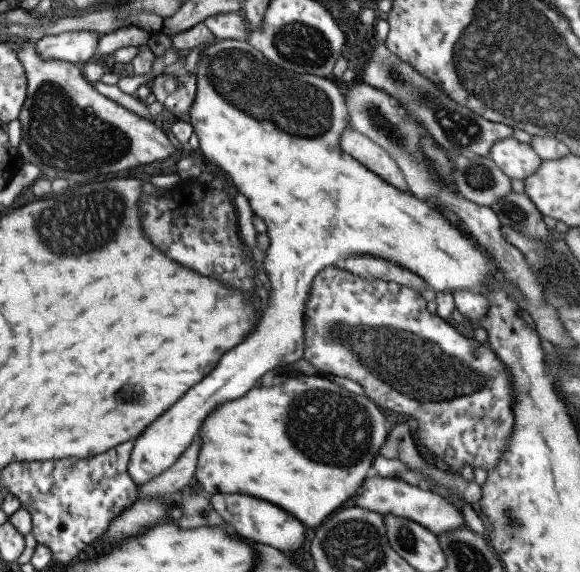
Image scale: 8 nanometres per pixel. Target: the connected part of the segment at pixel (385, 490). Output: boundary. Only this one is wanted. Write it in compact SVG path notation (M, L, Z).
M382 476L366 478L364 484L360 486L358 494L354 496L354 504L357 507L373 510L382 515L391 512L394 516L413 520L425 526L429 531L435 533L436 536L458 527L467 527L462 516L462 509L458 505L452 504L448 498L433 493L428 488L409 484L402 478Z

